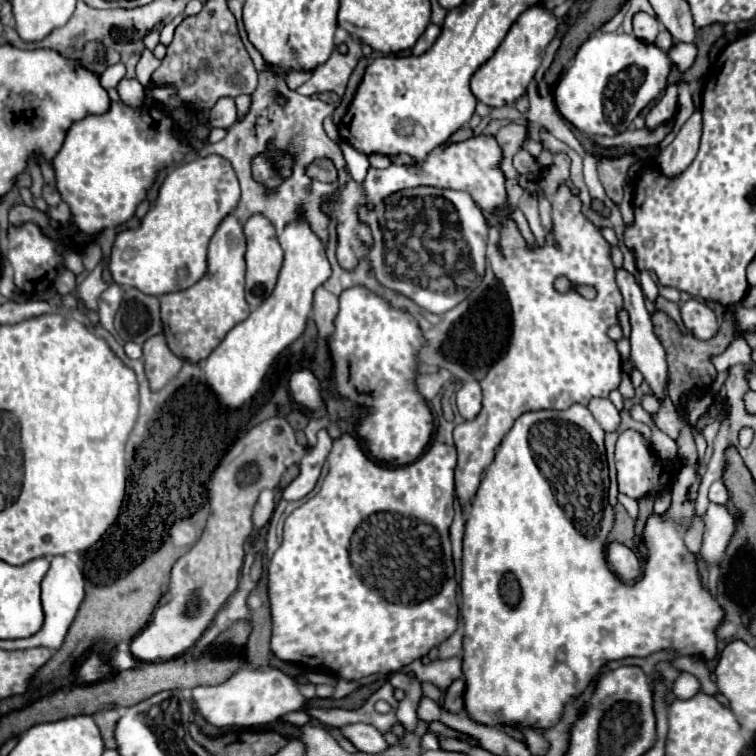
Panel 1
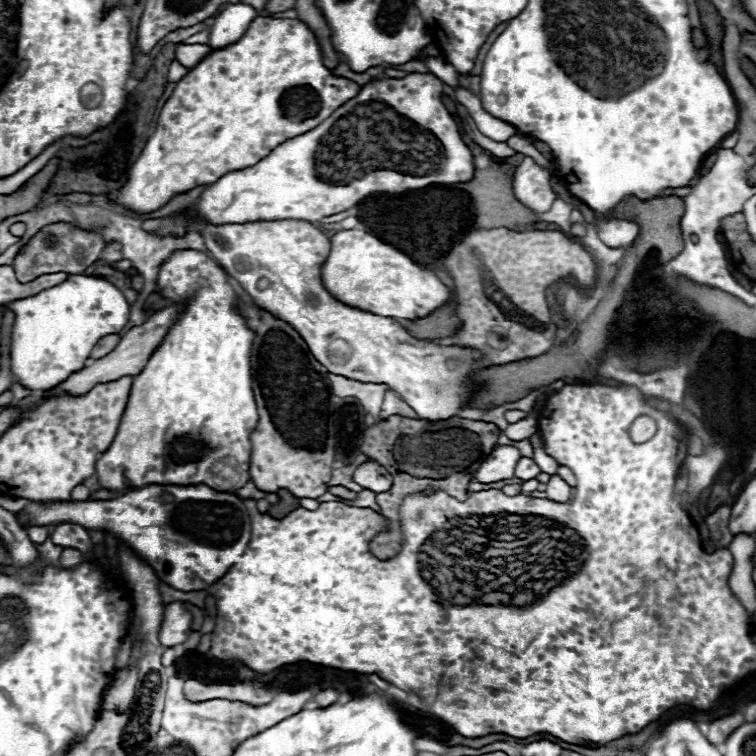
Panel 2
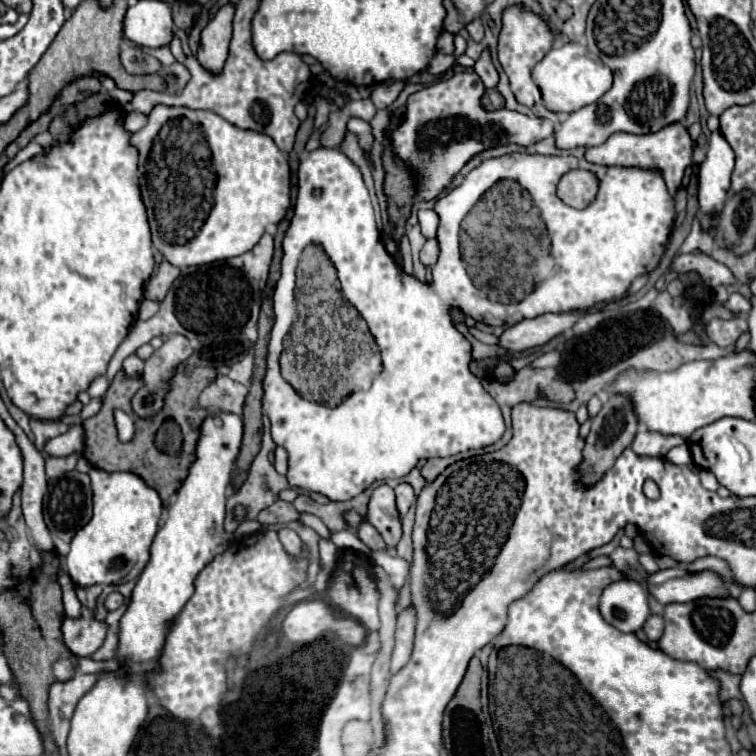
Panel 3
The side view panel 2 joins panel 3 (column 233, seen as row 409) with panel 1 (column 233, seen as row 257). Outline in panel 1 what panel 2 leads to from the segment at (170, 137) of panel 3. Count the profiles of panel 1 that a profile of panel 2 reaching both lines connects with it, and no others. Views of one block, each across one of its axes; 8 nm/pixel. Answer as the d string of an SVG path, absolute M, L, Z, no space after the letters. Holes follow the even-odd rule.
M206 156L172 168L140 226L122 230L116 236L108 262L112 280L118 286L134 286L152 296L190 288L204 276L208 240L220 220L236 208L238 198L238 178L222 156Z

